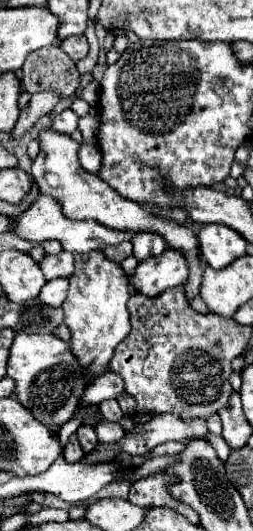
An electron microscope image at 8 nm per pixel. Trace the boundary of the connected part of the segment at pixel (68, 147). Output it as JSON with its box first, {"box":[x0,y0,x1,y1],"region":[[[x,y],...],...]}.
{"box":[32,129,204,301],"region":[[[44,129],[38,135],[38,139],[40,139],[40,153],[32,161],[32,179],[38,185],[42,195],[48,195],[54,201],[58,201],[62,205],[62,213],[68,219],[92,219],[114,231],[140,231],[140,233],[144,231],[144,233],[160,235],[170,249],[180,251],[188,259],[190,275],[188,275],[188,281],[182,285],[186,299],[190,301],[200,293],[204,269],[202,269],[202,261],[198,259],[198,253],[196,253],[198,239],[190,227],[180,225],[170,219],[164,219],[164,217],[158,217],[154,213],[148,213],[142,205],[124,199],[116,189],[112,189],[108,183],[104,183],[98,175],[84,171],[78,161],[80,143],[76,143],[68,135],[56,135],[54,131]]]}

